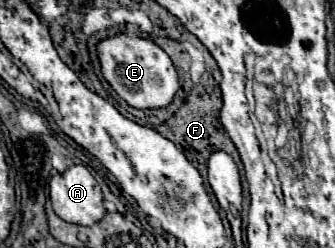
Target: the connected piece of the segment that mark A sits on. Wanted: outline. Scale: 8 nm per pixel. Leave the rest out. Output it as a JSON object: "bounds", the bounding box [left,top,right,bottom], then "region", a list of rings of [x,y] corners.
{"bounds":[50,164,106,226],"region":[[[74,164],[50,180],[50,200],[54,212],[72,224],[92,226],[106,214],[100,184],[82,164]]]}

